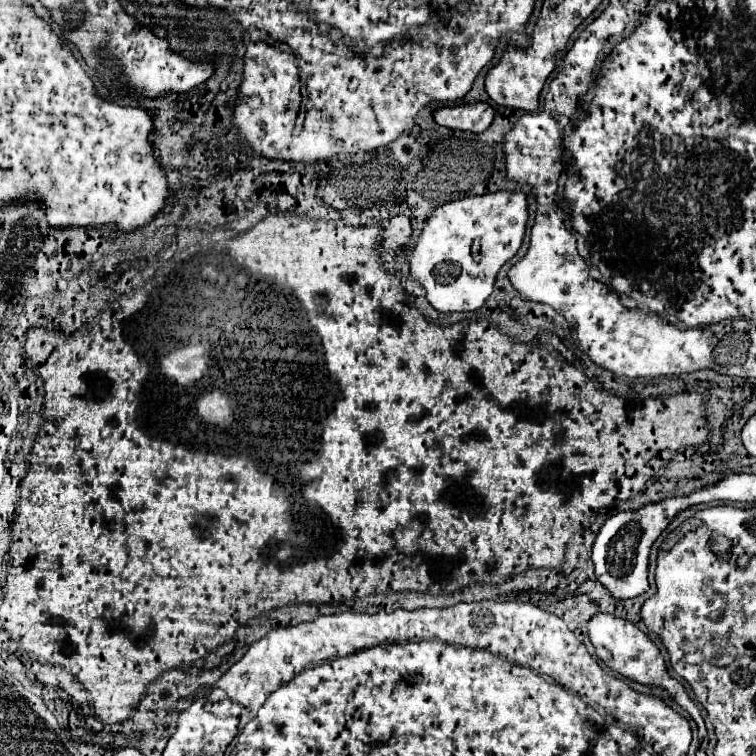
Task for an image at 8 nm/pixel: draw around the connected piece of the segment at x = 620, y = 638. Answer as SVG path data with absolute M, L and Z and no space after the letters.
M598 613L592 617L590 621L590 641L596 649L596 655L600 657L600 661L612 669L614 673L630 679L630 681L636 681L636 683L654 683L656 687L662 687L664 691L668 691L668 695L684 709L688 711L688 715L696 721L698 725L698 733L706 733L704 729L704 721L700 717L700 711L696 707L696 703L688 697L686 689L682 683L678 683L674 677L668 675L666 671L666 665L664 665L664 659L658 651L658 647L648 639L648 635L644 635L636 625L632 625L630 621L624 621L620 617L614 617L614 615L604 615L604 613Z

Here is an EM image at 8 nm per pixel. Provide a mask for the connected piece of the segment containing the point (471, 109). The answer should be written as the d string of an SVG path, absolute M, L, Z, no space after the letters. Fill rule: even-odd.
M466 103L466 105L436 109L432 117L438 125L444 125L448 129L482 133L492 123L494 109L488 103Z

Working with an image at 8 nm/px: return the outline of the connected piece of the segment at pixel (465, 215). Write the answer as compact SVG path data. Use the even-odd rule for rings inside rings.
M496 191L482 197L464 197L444 203L426 219L410 257L410 275L426 289L428 303L438 313L476 311L494 289L496 273L512 259L526 231L526 195L520 191ZM480 239L480 259L472 257L472 245Z

